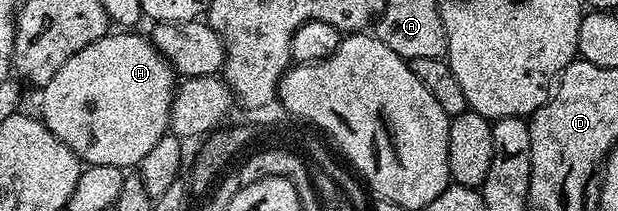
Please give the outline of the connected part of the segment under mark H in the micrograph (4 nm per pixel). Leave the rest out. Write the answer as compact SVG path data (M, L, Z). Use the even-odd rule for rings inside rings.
M114 30L105 36L101 36L96 42L84 46L84 50L72 54L72 58L68 58L68 62L64 62L64 66L60 66L60 70L56 70L56 74L52 74L49 82L41 85L42 112L40 111L40 119L42 123L46 125L46 129L52 135L60 138L60 142L64 142L64 146L68 146L75 152L83 165L99 164L100 166L116 166L123 170L133 169L130 167L133 164L134 167L141 165L142 159L148 154L148 150L152 150L152 146L156 146L156 142L160 142L160 138L167 135L170 126L170 107L176 91L176 73L153 43L147 37L145 40L144 37L137 36L136 33L137 31L134 30Z

